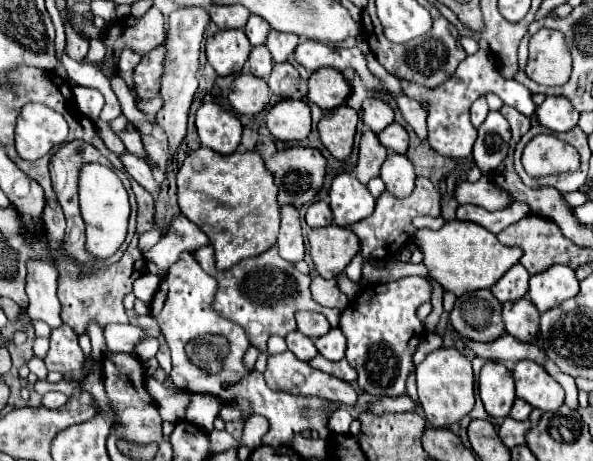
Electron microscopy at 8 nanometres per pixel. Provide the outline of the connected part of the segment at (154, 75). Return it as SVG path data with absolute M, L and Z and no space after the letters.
M161 45L141 59L141 63L135 69L135 83L137 83L135 93L137 93L137 97L149 99L149 97L157 95L163 61L165 61L165 51L161 49Z

